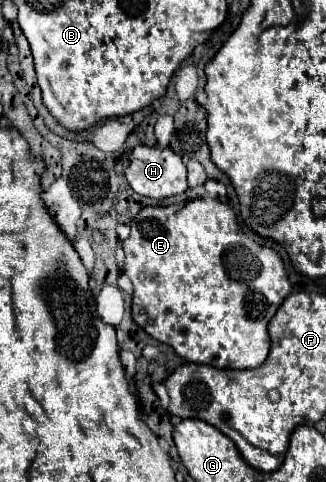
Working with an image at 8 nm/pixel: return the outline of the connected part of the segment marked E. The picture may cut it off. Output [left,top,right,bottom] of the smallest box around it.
[122,199,290,369]

